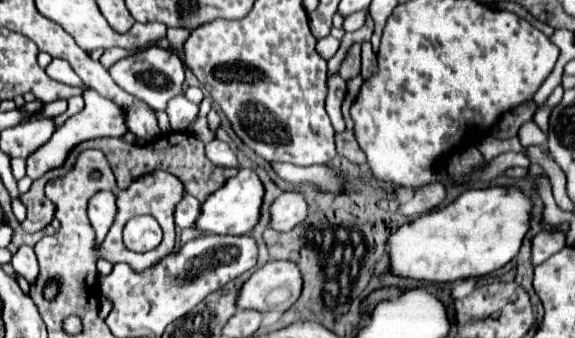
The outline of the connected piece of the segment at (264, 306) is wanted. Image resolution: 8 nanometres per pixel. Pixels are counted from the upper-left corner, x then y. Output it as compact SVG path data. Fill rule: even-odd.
M273 260L257 270L241 288L239 310L285 312L301 296L301 272L297 264Z

